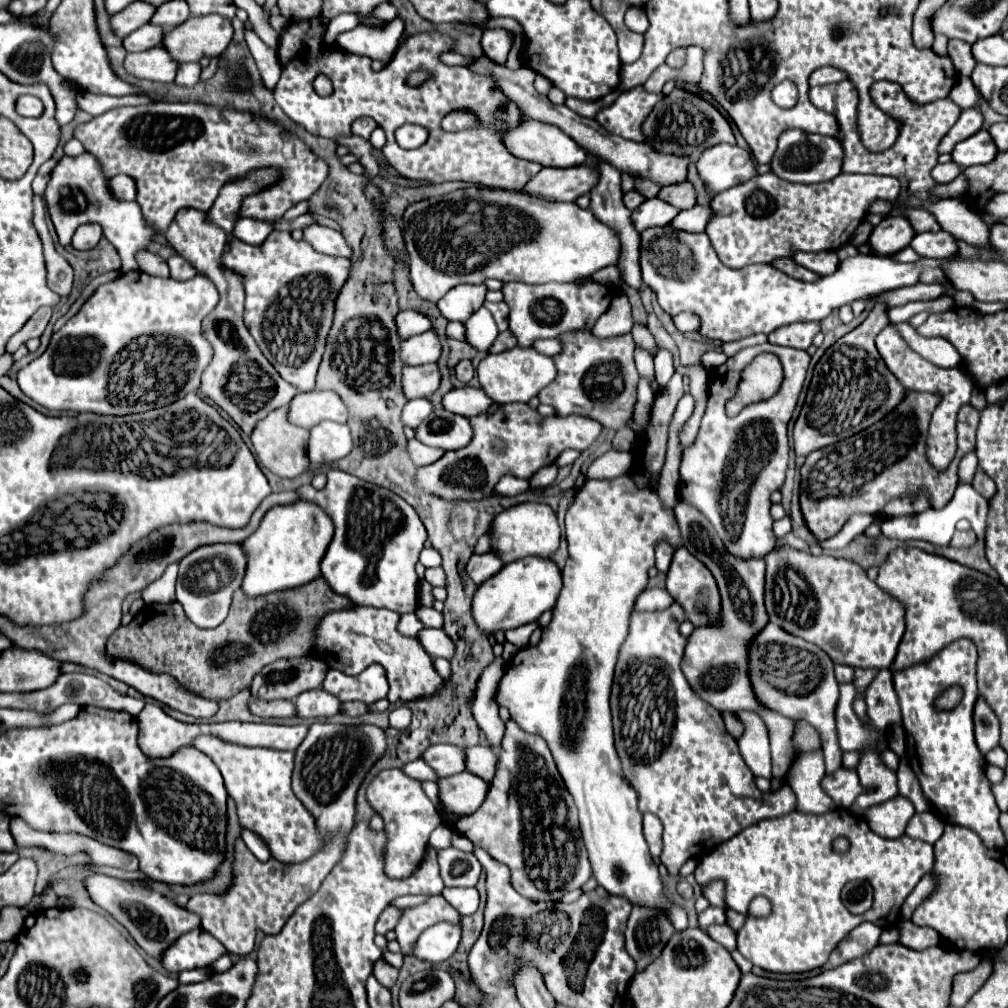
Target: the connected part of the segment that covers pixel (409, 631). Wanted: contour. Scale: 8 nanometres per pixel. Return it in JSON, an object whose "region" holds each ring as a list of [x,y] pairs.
{"region":[[[416,614],[402,616],[402,620],[400,620],[400,632],[404,632],[406,636],[416,636],[422,628],[424,628],[424,624],[418,620]]]}

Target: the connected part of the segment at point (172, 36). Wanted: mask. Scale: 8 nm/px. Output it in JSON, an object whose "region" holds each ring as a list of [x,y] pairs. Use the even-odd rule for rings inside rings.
{"region":[[[220,14],[190,16],[164,36],[164,46],[178,62],[198,62],[204,56],[220,56],[232,34],[232,22]]]}

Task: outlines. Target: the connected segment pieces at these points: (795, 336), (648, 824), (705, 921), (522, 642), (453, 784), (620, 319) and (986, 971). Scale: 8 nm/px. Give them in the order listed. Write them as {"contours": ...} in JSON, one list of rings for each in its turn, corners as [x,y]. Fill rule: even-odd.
{"contours":[[[[796,322],[788,324],[784,328],[778,328],[768,336],[770,344],[780,344],[780,346],[792,346],[792,348],[802,348],[806,350],[812,344],[812,338],[820,332],[820,324],[816,322]]],[[[644,816],[644,838],[650,846],[650,854],[654,858],[662,852],[662,822],[656,816]]],[[[708,906],[700,916],[700,928],[706,930],[710,924],[726,924],[726,910],[718,906]]],[[[534,622],[534,624],[524,624],[524,626],[520,626],[520,628],[508,630],[508,632],[506,632],[506,640],[508,640],[510,644],[518,646],[518,648],[524,648],[524,646],[528,644],[528,640],[530,640],[530,634],[532,634],[536,628],[538,628],[538,624]]],[[[470,772],[440,778],[438,786],[440,800],[444,808],[452,812],[452,816],[458,816],[458,812],[474,812],[476,808],[480,808],[490,788],[488,782]]],[[[618,292],[614,294],[608,312],[596,322],[592,334],[596,338],[616,338],[628,334],[632,330],[632,316],[630,316],[630,302],[628,298]]],[[[980,962],[976,970],[956,974],[954,986],[952,986],[952,1006],[964,1006],[976,992],[982,988],[982,984],[988,980],[992,974],[992,964],[990,962]]]]}

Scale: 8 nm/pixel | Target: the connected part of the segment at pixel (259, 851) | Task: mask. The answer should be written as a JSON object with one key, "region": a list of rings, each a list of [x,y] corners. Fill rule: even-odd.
{"region":[[[242,832],[242,840],[244,840],[244,844],[248,846],[248,850],[260,860],[260,862],[266,862],[266,860],[270,860],[268,858],[268,850],[264,848],[264,844],[260,844],[260,840],[256,840],[256,836],[250,836],[252,832]]]}

